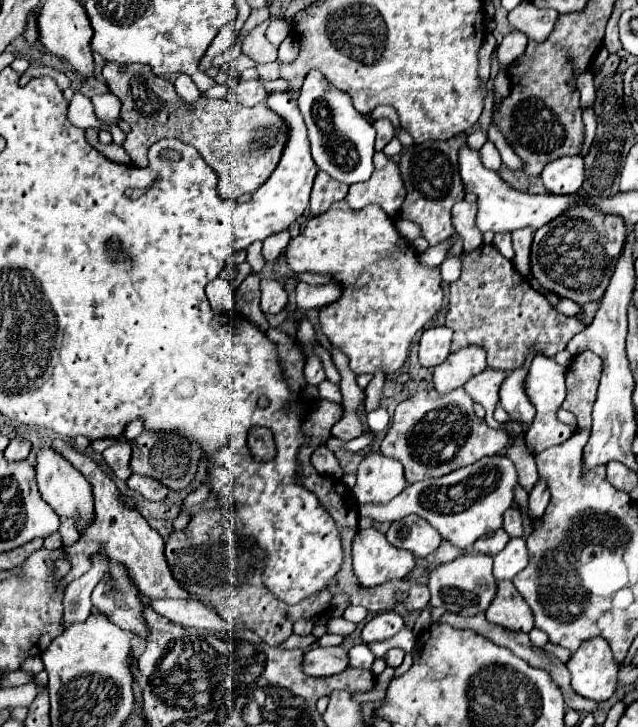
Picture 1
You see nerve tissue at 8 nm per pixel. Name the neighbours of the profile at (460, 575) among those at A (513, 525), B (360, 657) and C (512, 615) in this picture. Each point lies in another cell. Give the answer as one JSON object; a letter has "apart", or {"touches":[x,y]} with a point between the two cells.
{"A":"apart","B":"apart","C":{"touches":[493,597]}}

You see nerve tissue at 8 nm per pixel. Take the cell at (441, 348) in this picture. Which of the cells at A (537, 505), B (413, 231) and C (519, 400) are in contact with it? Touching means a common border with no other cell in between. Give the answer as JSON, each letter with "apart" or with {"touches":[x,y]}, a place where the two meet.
{"A":"apart","B":"apart","C":"apart"}

